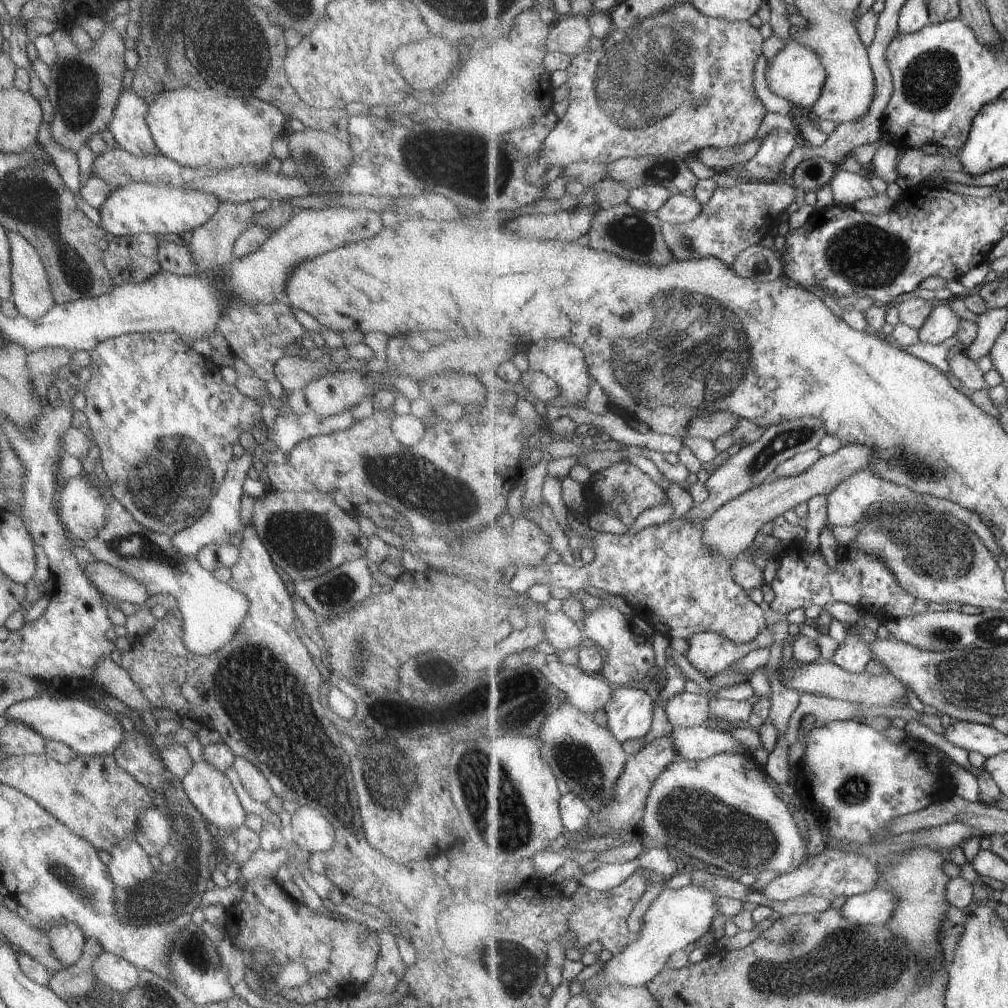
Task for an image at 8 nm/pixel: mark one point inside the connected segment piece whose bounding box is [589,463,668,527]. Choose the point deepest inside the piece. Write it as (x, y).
(630, 491)

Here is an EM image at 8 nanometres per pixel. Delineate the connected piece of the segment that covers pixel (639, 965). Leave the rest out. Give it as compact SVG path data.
M691 881L680 889L665 889L649 906L643 916L643 926L635 939L618 955L613 955L596 974L605 974L611 981L614 979L630 987L646 986L661 971L667 968L667 961L677 951L683 951L689 944L695 943L701 936L711 931L713 918L717 916L717 899L719 896L710 889Z

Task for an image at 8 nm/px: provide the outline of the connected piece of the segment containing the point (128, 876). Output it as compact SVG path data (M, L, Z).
M121 838L109 850L109 863L105 868L113 885L120 888L133 888L153 875L145 850L131 838Z

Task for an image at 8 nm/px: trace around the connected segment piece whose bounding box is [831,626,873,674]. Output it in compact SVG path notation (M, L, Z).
M851 626L847 627L847 636L844 642L839 644L831 661L850 673L863 673L867 668L867 662L873 660L870 644L860 636L855 636L853 632L850 632Z

